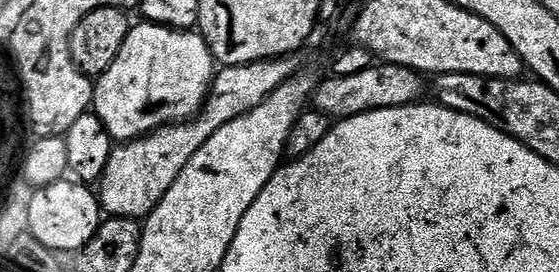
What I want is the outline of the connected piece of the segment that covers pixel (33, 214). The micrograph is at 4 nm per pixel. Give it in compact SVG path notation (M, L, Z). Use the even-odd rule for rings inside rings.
M64 177L34 192L28 205L27 231L51 251L78 253L98 235L101 226L99 215L101 208L96 192L90 186Z

